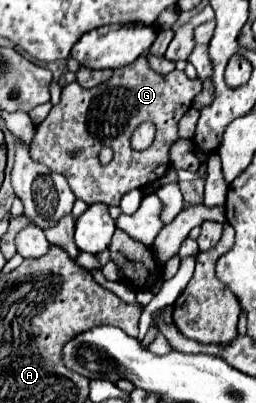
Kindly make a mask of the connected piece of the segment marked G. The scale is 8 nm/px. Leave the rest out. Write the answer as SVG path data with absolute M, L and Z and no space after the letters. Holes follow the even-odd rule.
M140 56L126 68L116 68L112 78L96 88L86 90L78 82L72 82L62 88L60 102L52 106L46 120L36 126L30 156L46 164L52 172L62 174L78 200L86 204L104 202L118 206L126 192L144 188L164 176L170 166L168 150L172 142L178 140L178 120L200 90L200 78L190 80L186 72L180 70L172 70L164 76L156 74L148 66L146 56ZM146 120L156 126L154 142L146 150L134 150L130 146L130 136ZM104 146L114 150L114 158L108 166L98 162L98 154Z

